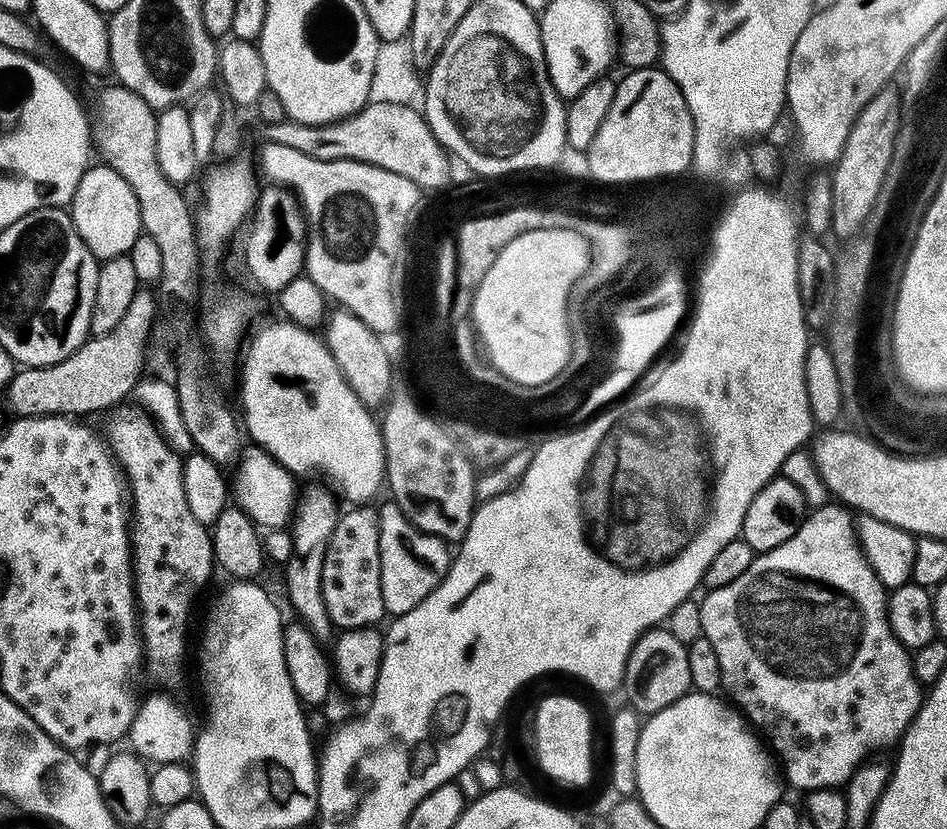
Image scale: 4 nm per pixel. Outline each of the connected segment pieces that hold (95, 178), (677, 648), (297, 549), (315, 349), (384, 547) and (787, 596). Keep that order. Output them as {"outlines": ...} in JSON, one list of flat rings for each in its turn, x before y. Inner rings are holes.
{"outlines":[[[89,166,85,170,82,182,78,182,78,190,74,190,70,211,82,242,86,242,100,262,131,253,136,239,142,234,138,198,134,190,122,174,107,166]],[[667,627,649,628,630,650,622,688,628,691,628,700,633,704,629,705,640,714,660,712,666,706,678,702,678,698,687,696,692,688,687,647,678,642,678,638,674,638]],[[331,487,308,488,299,493,298,505,295,507,294,519,290,524,293,540,293,554,282,572,288,579,288,600,297,612,299,621,308,628,321,646,328,646,337,639,336,623,326,614,326,602,322,598,322,562,328,549,328,539,336,529,342,515,342,508,336,505,338,496]],[[279,318,280,320,272,320,269,324,264,324,256,333,251,333,250,339,247,341,246,347,243,349,242,357,244,361,240,364,240,408,244,411,242,414,242,424,246,429,246,436,248,436,253,445,264,449,271,455,282,467,296,478,301,476,308,476,311,472,317,472,320,476,325,476,327,483,341,497,344,496,352,506,364,506,385,487,385,467,384,467,384,448,383,448,383,434,381,432,381,425,378,423,377,417,372,416,373,413,364,405,358,397,354,394,354,390,350,390,350,386,346,382,346,378,342,374,342,370,338,366,338,362,334,358,334,354,329,350,327,343,323,339,320,340,315,336,315,331,309,330,307,327,292,323,287,318]],[[395,502,379,505,380,565,382,566,382,602,385,613,393,617,406,614,440,585,448,574,449,545,439,537,418,529]],[[829,502,823,504,821,508,811,509,807,514,809,516,805,515,799,521,793,535,786,538,781,545,775,546,769,552,759,553,753,559,750,570,746,570,746,574,734,578,730,586,705,591,703,593,705,596,700,600,703,636,708,639,710,646,714,646,714,654,718,654,718,667,722,670,720,686,723,695,739,709,749,725,766,741,767,747,774,753,782,769,783,779,787,783,789,780,794,787,801,788,801,793,804,794,819,788,840,788,846,785,861,763,873,754,883,753,885,751,883,748,890,747,892,743,893,747,903,737,911,726,912,719,918,714,920,705,926,699,925,689,912,669,909,649,904,648,902,642,898,642,894,630,890,630,889,593,864,556,853,513,839,502]]]}

